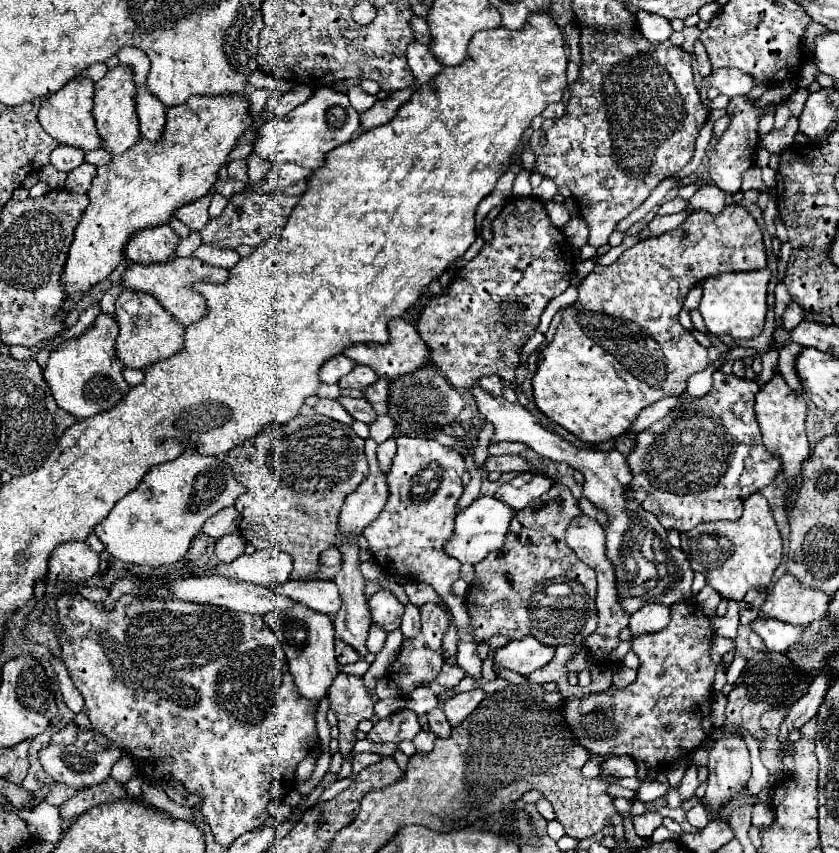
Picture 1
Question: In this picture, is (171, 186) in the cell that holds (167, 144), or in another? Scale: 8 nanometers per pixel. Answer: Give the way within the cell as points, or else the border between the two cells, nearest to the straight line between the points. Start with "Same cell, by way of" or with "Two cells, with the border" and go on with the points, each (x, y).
Same cell, by way of (169, 165)

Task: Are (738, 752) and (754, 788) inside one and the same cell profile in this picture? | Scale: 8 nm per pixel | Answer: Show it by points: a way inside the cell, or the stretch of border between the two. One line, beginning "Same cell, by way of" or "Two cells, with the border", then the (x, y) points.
Two cells, with the border (742, 733), (742, 739), (745, 739), (751, 757), (751, 775), (750, 779), (748, 779), (748, 784), (746, 785), (746, 788)

